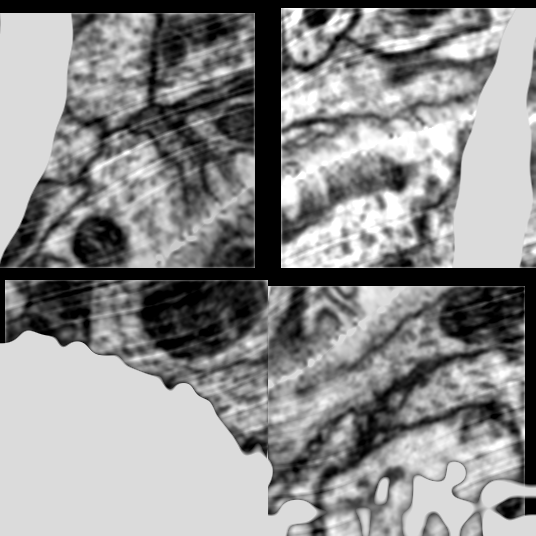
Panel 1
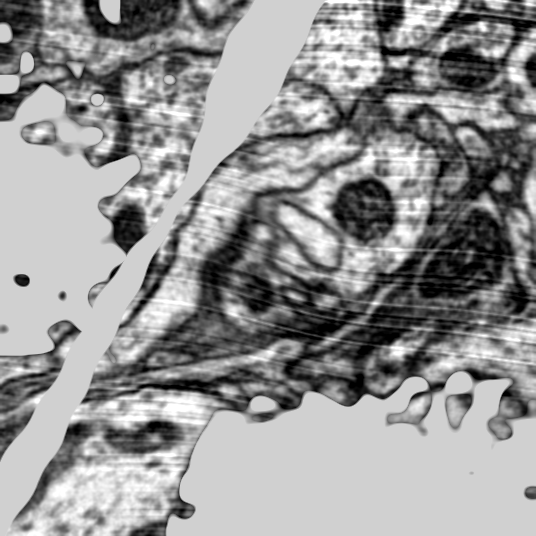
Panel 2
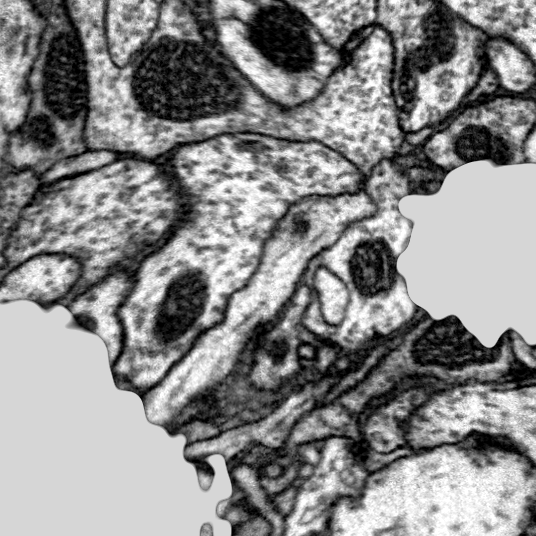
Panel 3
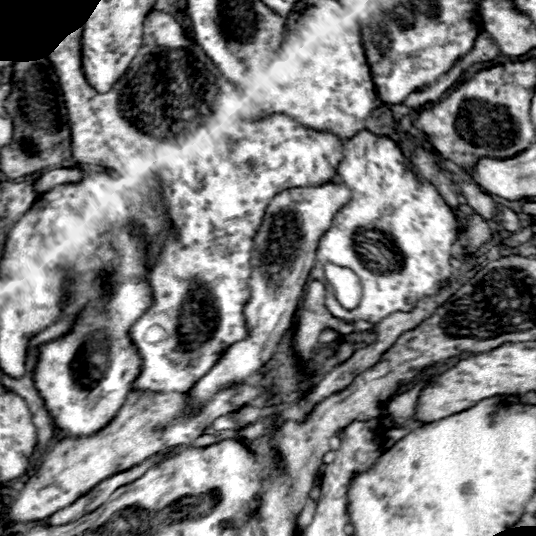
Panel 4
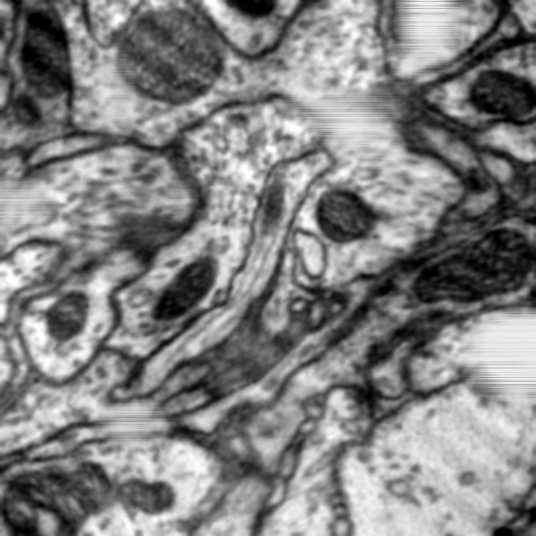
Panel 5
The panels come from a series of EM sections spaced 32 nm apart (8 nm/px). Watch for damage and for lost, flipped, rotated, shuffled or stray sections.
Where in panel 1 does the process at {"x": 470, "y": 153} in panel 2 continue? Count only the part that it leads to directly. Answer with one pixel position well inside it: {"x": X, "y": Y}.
{"x": 219, "y": 186}

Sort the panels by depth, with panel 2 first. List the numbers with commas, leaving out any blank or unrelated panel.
2, 3, 5, 4, 1

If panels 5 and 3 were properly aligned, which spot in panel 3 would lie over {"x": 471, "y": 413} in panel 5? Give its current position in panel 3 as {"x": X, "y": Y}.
{"x": 462, "y": 469}

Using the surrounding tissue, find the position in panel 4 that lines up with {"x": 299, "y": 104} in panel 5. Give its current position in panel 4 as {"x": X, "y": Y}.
{"x": 306, "y": 126}

